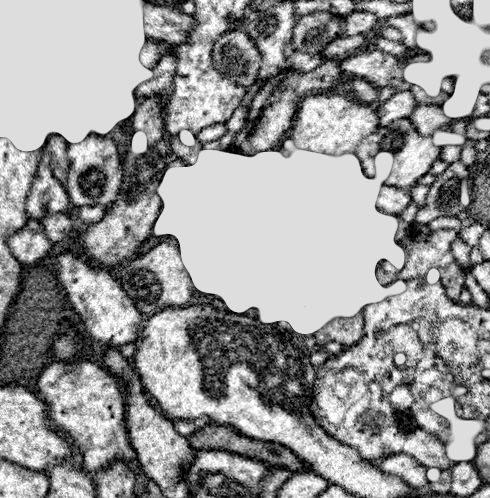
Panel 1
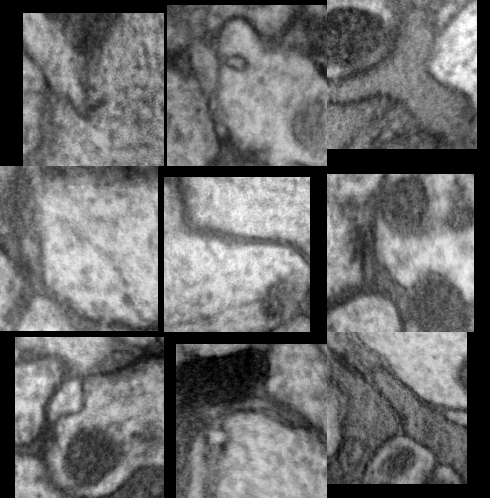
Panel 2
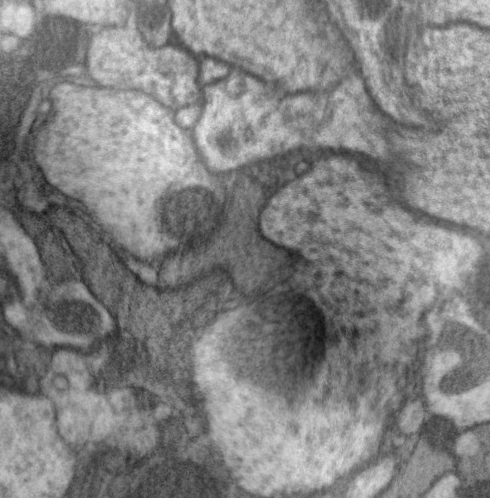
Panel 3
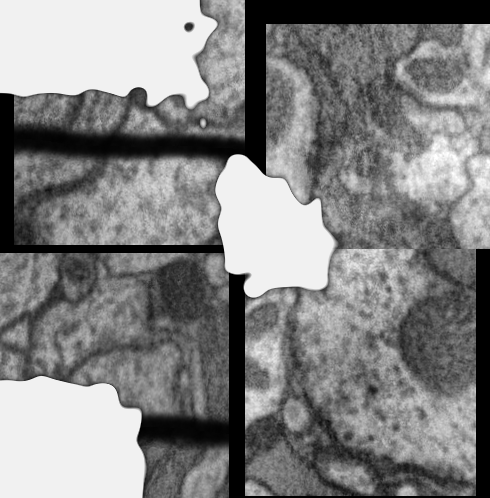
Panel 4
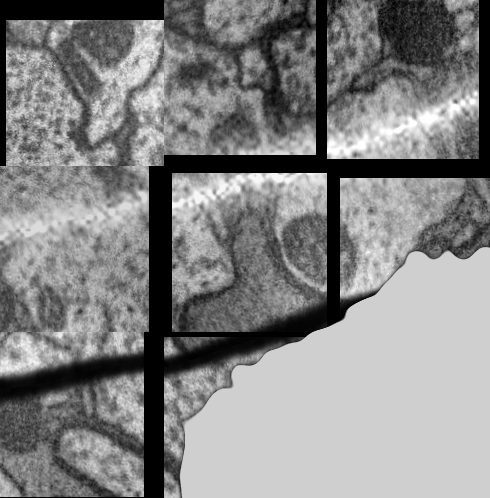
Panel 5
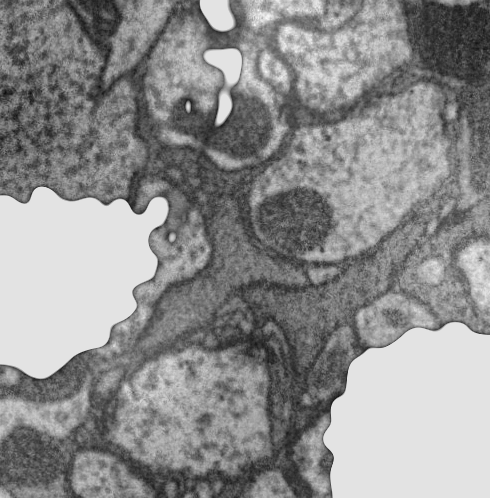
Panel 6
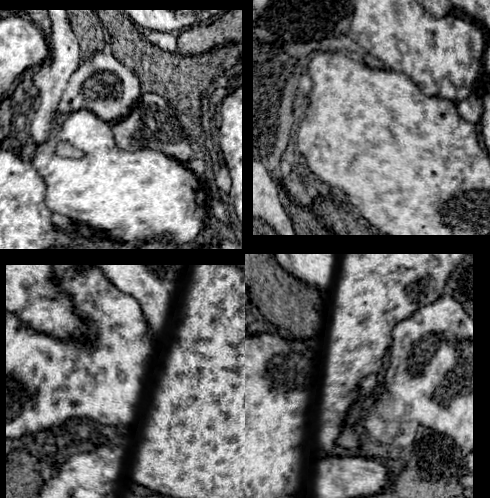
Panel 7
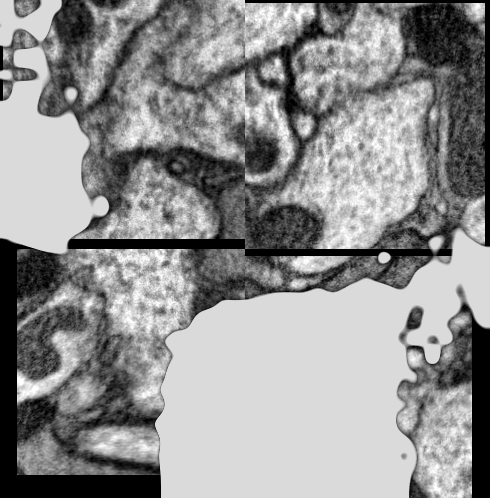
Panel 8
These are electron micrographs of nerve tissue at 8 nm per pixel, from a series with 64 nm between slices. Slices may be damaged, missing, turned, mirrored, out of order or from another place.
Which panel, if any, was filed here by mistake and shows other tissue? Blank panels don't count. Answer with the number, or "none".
1

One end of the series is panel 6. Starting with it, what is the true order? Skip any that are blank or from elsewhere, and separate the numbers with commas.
6, 2, 5, 7, 8, 3, 4

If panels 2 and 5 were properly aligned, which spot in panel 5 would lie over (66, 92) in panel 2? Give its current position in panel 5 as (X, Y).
(111, 123)

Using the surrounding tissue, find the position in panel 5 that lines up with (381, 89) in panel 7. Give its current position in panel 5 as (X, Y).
(357, 108)

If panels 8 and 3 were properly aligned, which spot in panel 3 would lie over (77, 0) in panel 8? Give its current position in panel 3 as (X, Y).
(388, 20)

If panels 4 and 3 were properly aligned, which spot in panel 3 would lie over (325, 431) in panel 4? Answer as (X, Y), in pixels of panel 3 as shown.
(387, 437)

